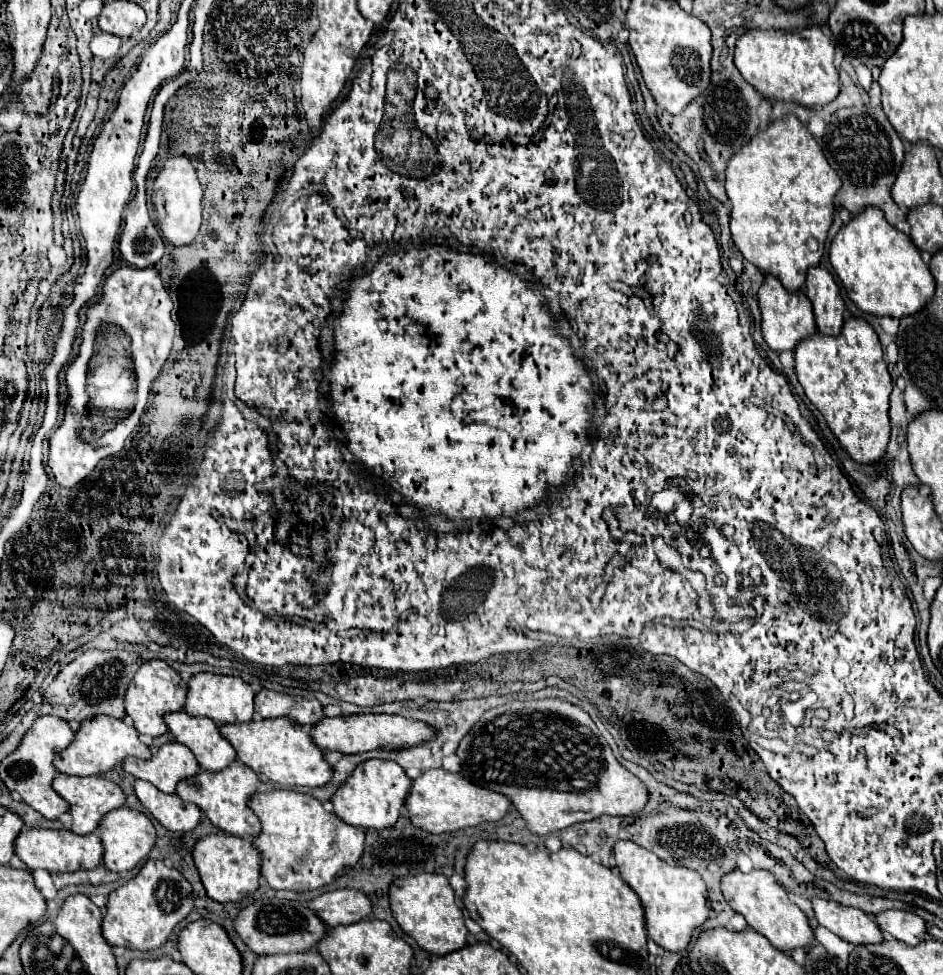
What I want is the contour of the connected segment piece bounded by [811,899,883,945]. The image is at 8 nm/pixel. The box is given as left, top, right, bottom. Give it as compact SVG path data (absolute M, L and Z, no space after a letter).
M811 899L815 919L819 925L833 931L837 937L851 945L861 943L881 943L883 935L877 923L855 907L843 907L841 903L827 901L827 899Z

